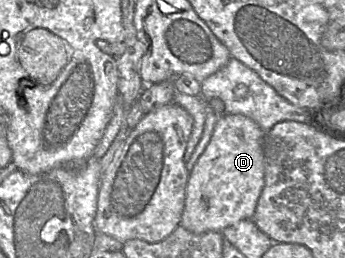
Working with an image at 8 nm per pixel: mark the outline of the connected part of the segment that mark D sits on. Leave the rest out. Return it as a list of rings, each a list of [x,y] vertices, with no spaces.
[[[226,114],[216,123],[204,152],[188,174],[180,225],[199,234],[222,230],[240,220],[252,219],[264,187],[265,132],[252,119]]]

